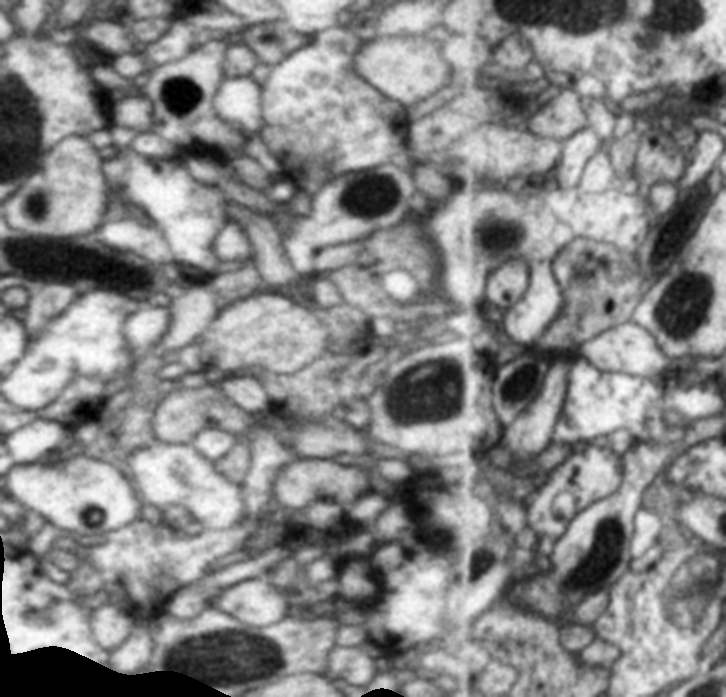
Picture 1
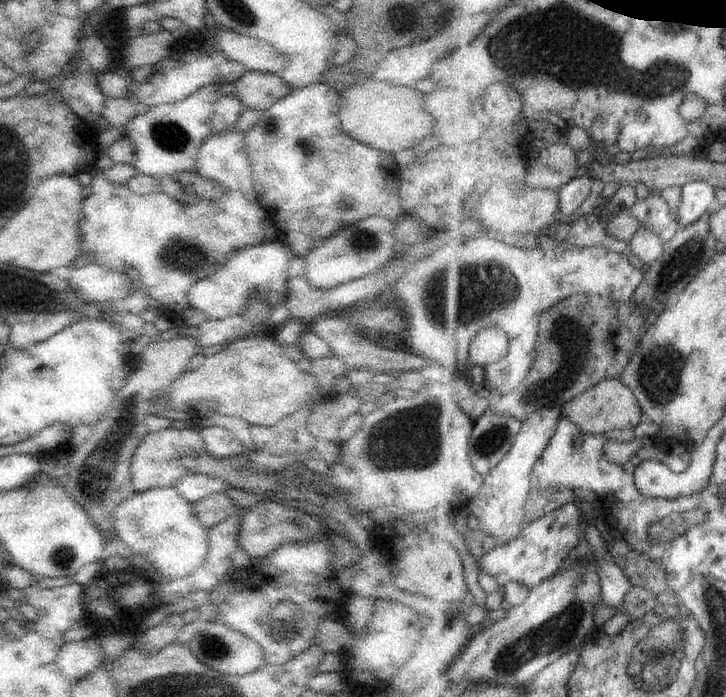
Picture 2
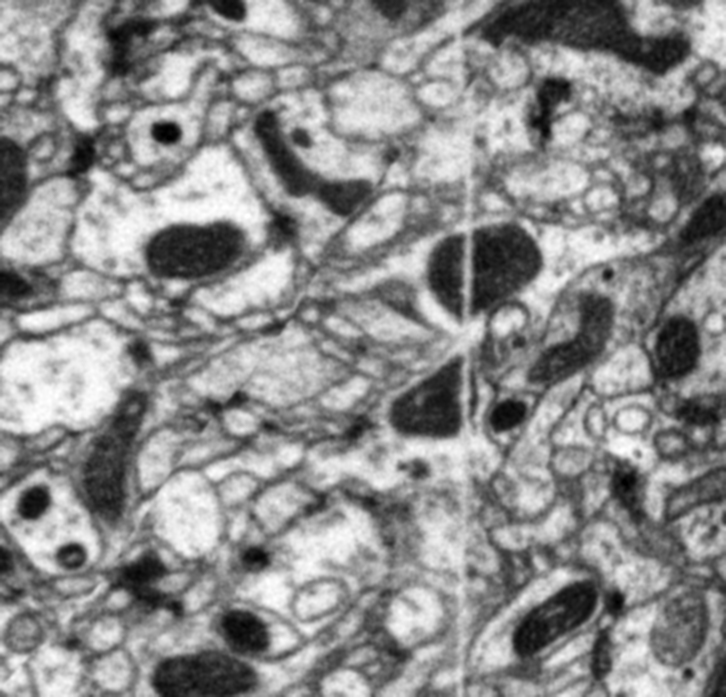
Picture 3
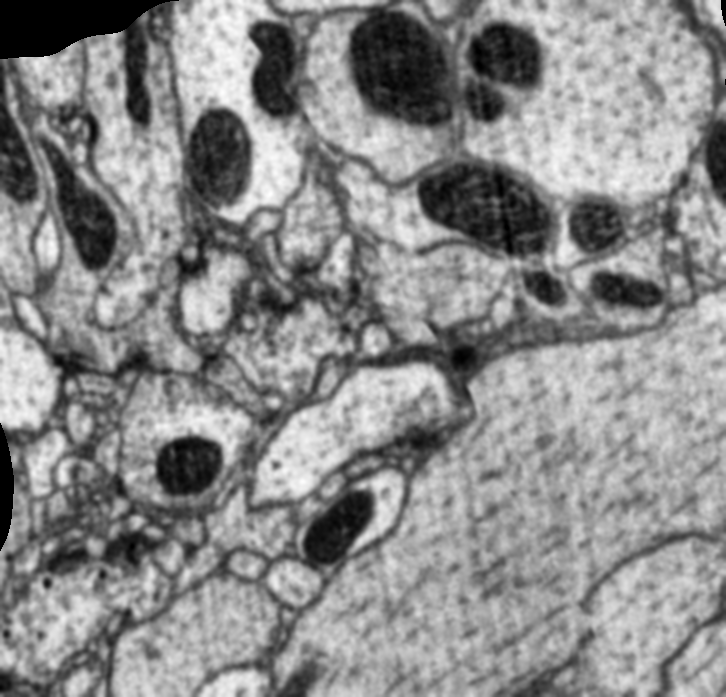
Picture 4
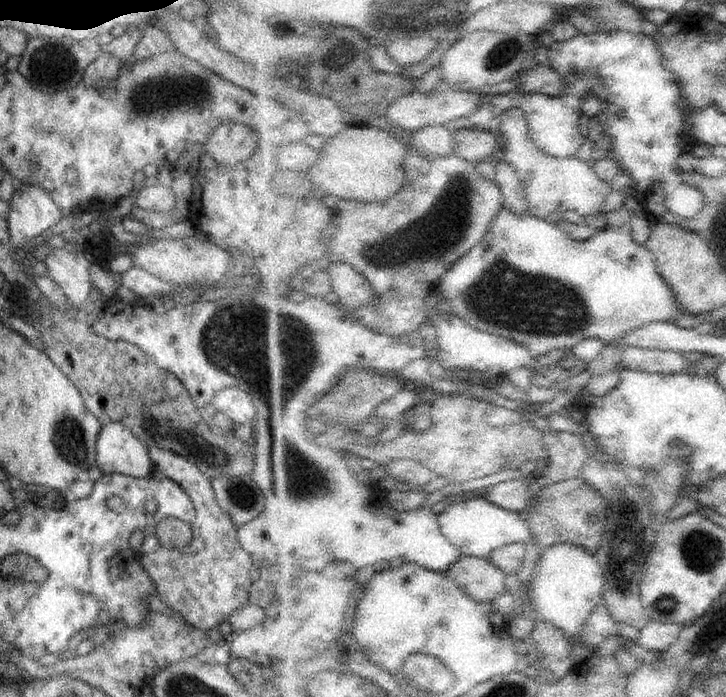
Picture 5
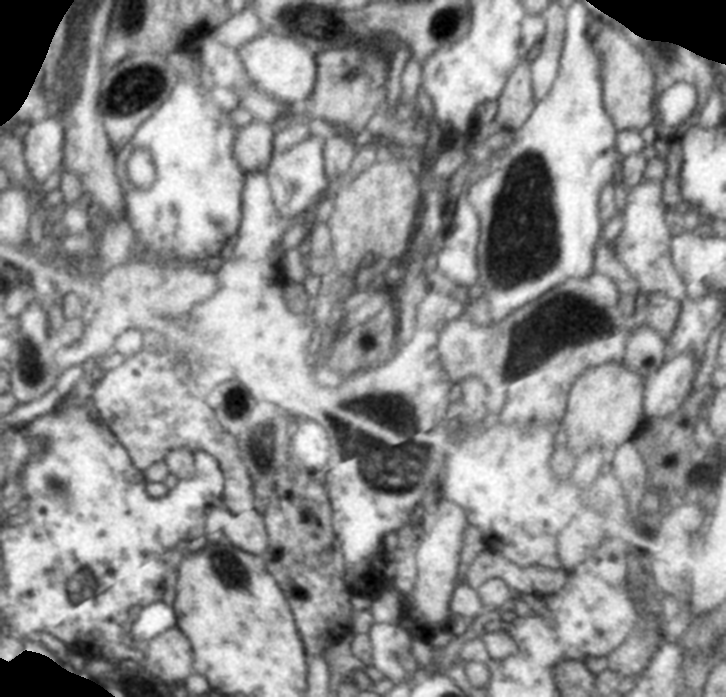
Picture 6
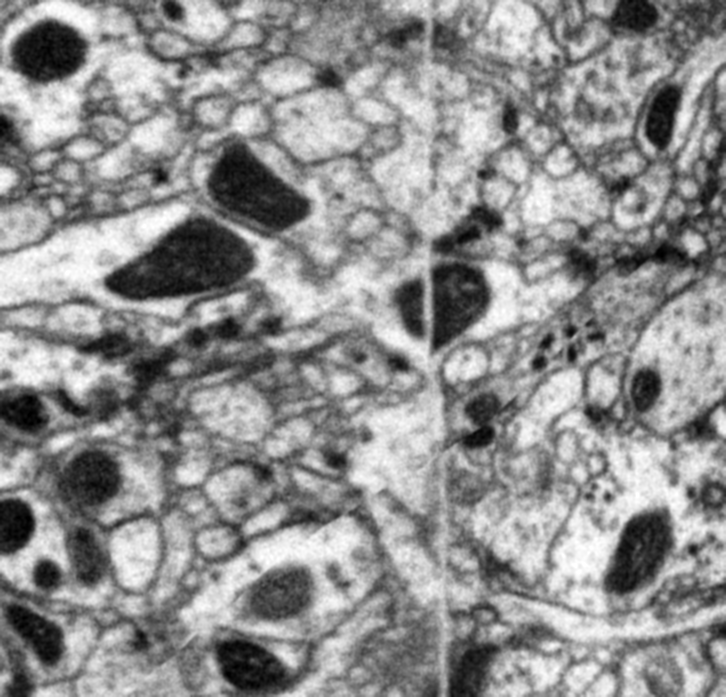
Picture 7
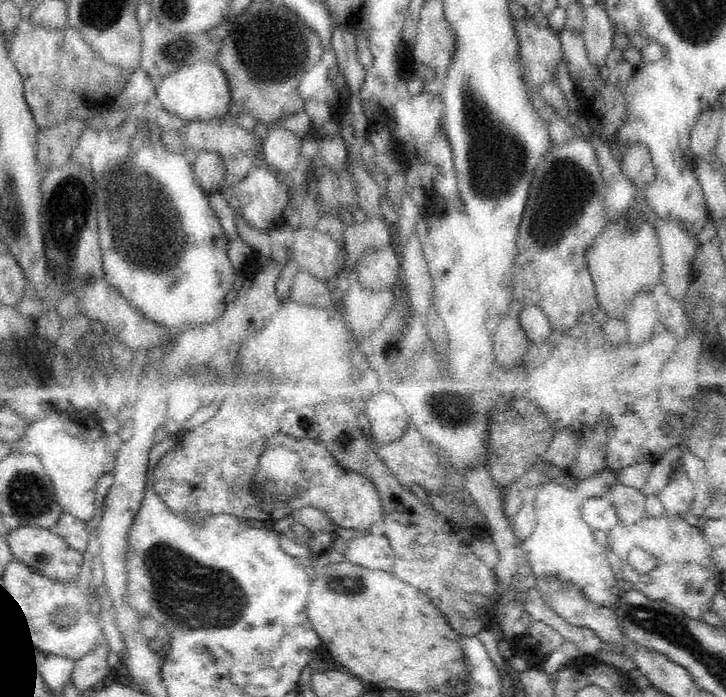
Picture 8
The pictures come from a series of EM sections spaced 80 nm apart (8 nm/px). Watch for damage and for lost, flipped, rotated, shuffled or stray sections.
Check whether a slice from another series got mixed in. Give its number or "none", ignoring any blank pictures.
4

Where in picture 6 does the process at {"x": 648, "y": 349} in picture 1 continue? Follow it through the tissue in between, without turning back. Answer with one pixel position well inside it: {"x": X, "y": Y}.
{"x": 242, "y": 526}

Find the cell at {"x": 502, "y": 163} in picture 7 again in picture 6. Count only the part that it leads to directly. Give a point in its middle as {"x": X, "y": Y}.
{"x": 537, "y": 581}

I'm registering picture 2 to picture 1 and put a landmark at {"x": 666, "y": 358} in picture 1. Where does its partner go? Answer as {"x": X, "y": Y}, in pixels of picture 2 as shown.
{"x": 645, "y": 418}

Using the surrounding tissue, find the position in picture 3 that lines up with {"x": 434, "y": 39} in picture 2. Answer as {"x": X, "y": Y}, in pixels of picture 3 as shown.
{"x": 429, "y": 29}

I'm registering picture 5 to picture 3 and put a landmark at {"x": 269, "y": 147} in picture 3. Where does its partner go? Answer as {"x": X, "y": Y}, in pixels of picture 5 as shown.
{"x": 454, "y": 203}

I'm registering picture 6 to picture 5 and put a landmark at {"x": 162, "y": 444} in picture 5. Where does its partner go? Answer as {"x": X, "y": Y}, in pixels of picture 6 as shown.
{"x": 251, "y": 499}

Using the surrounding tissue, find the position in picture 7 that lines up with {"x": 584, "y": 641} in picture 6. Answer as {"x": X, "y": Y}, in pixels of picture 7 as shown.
{"x": 543, "y": 41}

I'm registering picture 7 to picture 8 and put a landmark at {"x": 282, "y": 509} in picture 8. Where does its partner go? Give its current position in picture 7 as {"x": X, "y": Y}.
{"x": 564, "y": 462}

